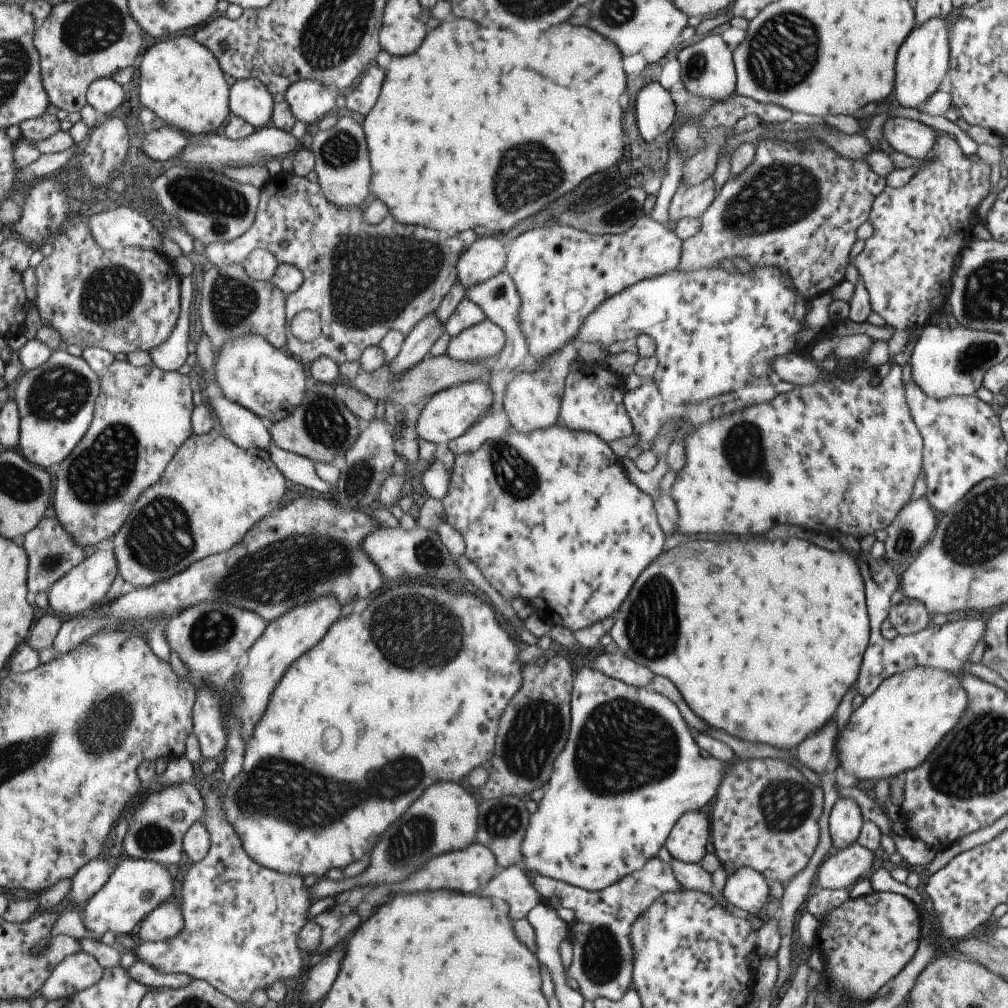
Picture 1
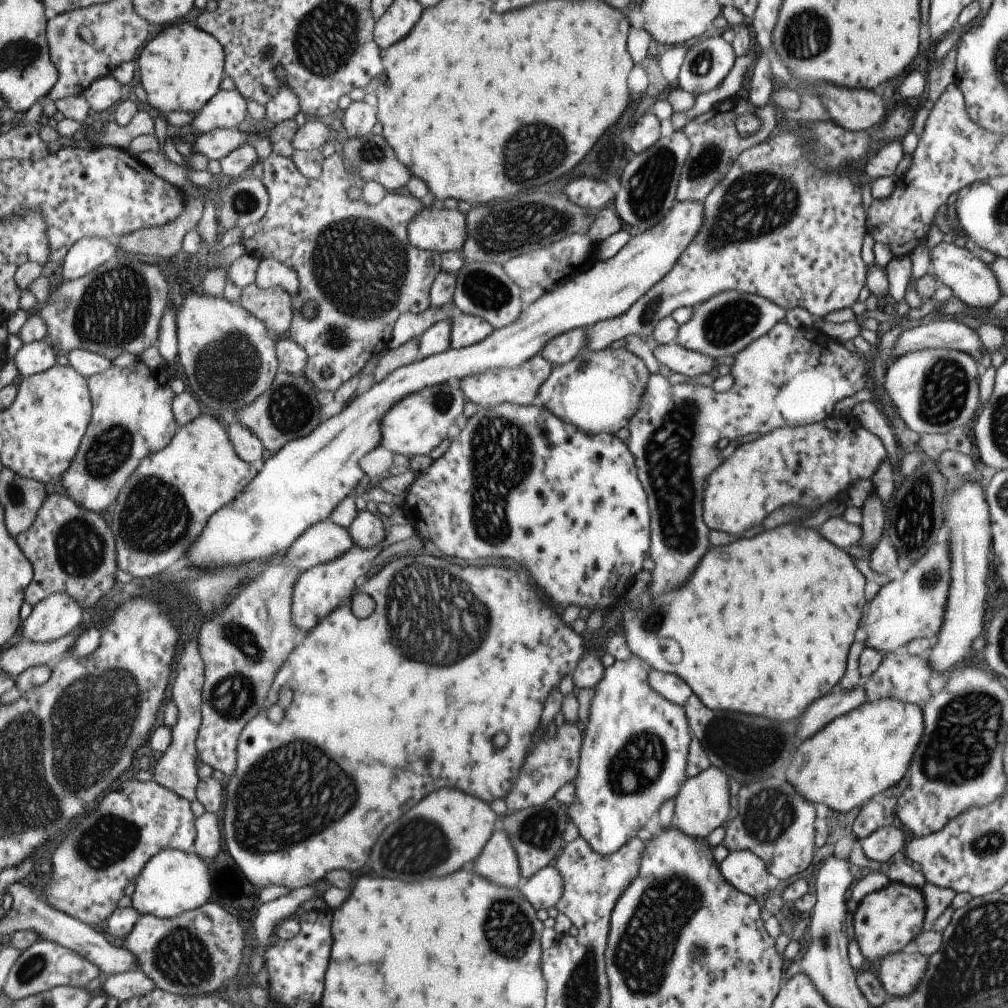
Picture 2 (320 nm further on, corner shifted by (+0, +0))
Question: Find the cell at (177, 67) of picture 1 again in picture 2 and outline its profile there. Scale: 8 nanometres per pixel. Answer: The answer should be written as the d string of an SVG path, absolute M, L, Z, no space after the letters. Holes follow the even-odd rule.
M184 20L154 34L152 40L141 49L137 61L146 103L163 116L177 109L197 114L220 89L219 83L224 77L221 45L200 27L191 26Z

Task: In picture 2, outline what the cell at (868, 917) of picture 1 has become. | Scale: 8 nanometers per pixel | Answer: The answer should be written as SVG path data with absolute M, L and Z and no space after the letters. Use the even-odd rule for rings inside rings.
M888 882L883 888L866 894L852 912L854 939L867 960L879 960L888 954L907 950L910 942L923 928L925 903L922 891L898 882Z

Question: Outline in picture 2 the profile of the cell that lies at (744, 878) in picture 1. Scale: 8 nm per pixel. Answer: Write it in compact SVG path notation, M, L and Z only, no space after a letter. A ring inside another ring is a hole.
M733 851L718 864L721 876L739 892L761 896L767 889L768 872L763 861L751 851Z

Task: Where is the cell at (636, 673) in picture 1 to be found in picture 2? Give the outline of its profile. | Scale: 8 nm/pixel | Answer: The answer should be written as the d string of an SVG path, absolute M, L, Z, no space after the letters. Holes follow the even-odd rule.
M650 668L648 670L648 683L657 694L681 708L687 698L692 695L690 686L673 673L664 673Z

